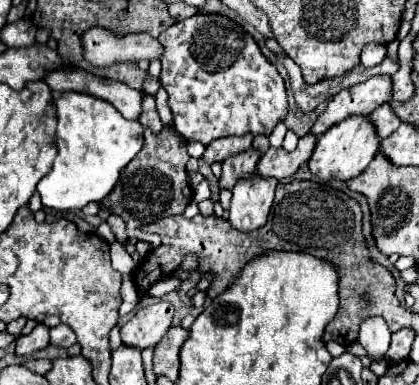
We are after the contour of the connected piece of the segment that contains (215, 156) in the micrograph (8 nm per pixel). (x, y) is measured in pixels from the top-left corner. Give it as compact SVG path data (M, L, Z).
M225 136L225 138L217 138L217 140L213 140L213 144L207 144L203 160L207 164L223 162L231 154L247 150L251 146L251 142L253 142L253 136Z

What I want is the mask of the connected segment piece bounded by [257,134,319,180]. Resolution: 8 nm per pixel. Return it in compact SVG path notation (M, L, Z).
M313 134L301 136L299 144L293 152L287 152L285 148L269 148L257 164L257 174L259 176L273 176L277 180L293 176L303 164L309 162L309 156L313 154L317 138L319 136L313 136Z

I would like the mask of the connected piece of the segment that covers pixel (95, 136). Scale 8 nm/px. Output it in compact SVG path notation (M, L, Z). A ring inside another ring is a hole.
M59 94L55 104L59 154L51 172L37 184L37 192L45 208L81 210L89 202L103 200L113 190L119 172L143 146L143 126L139 120L125 120L109 102L87 94Z

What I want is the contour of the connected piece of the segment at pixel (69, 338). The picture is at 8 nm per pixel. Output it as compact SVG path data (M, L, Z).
M65 324L55 326L55 328L51 328L51 344L69 348L75 344L75 332L71 328L67 328Z

